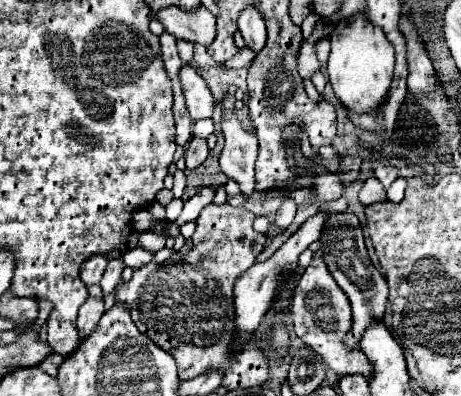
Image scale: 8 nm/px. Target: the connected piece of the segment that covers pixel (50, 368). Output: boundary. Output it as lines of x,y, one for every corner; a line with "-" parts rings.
53,353
49,358
45,359
39,367
52,377
58,375
58,367
64,361
64,357
60,354

